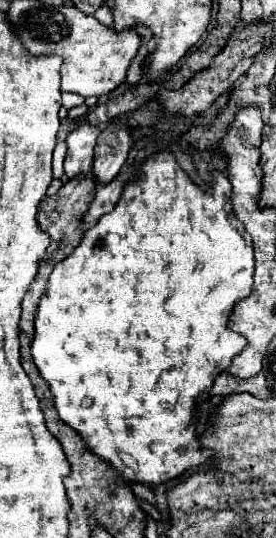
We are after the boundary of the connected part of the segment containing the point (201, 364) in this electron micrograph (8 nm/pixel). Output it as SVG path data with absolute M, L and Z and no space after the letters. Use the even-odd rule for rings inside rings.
M161 152L155 158L147 158L139 168L137 180L125 186L117 206L109 214L101 216L99 222L85 232L81 244L73 250L73 254L69 254L53 268L45 292L41 296L35 316L35 338L31 342L31 354L35 366L55 396L55 408L59 412L59 418L75 432L79 432L81 438L85 440L87 450L95 452L95 456L105 460L123 478L127 486L145 484L153 488L157 484L181 476L191 466L199 466L213 456L209 448L201 448L199 436L195 432L197 428L193 424L193 416L195 416L195 408L201 402L209 400L211 384L215 382L215 378L223 370L227 370L231 366L231 360L247 346L241 334L235 334L233 330L227 328L227 320L237 300L251 294L253 272L255 272L251 236L247 234L243 224L235 218L229 196L231 196L231 182L221 172L215 172L213 190L205 192L197 184L193 184L191 178L179 168L173 154Z

